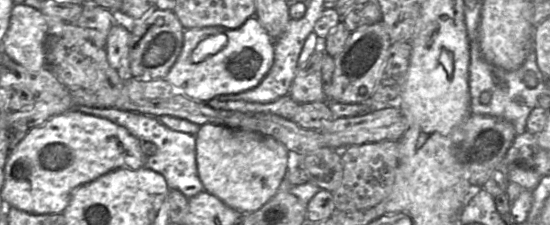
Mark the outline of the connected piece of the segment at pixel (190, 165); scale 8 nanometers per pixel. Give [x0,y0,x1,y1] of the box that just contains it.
[75,105,204,199]

